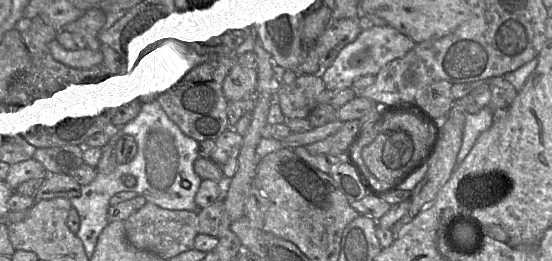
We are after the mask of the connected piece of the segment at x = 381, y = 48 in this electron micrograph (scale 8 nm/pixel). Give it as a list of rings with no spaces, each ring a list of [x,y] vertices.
[[[388,24],[361,28],[357,37],[345,45],[333,61],[326,61],[320,72],[324,84],[329,89],[352,87],[353,81],[361,75],[370,73],[377,75],[380,69],[396,58],[403,57],[415,46],[408,36]]]

